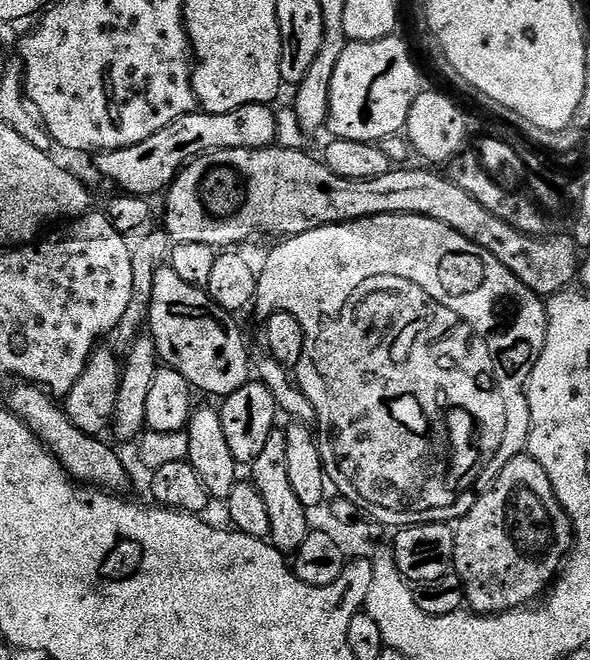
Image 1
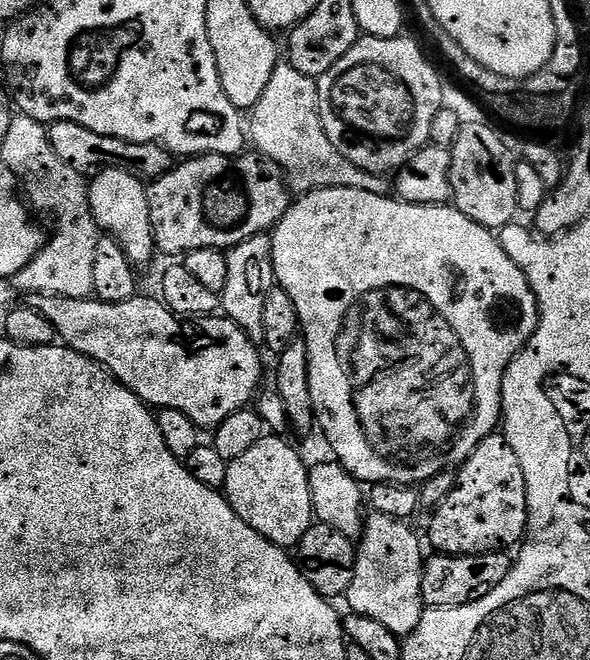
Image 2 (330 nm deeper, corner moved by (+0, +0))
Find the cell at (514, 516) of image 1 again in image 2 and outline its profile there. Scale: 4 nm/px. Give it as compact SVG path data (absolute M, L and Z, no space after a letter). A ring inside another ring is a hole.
M493 434L474 450L474 454L470 454L470 458L465 464L461 464L455 473L456 484L450 490L450 494L441 504L431 513L432 521L428 524L428 536L432 539L432 544L437 553L445 556L478 556L482 552L499 552L501 550L511 549L511 544L519 545L525 539L528 531L528 495L526 494L526 478L522 474L522 466L518 463L518 454L514 454L514 450L509 446L508 440L503 434Z

